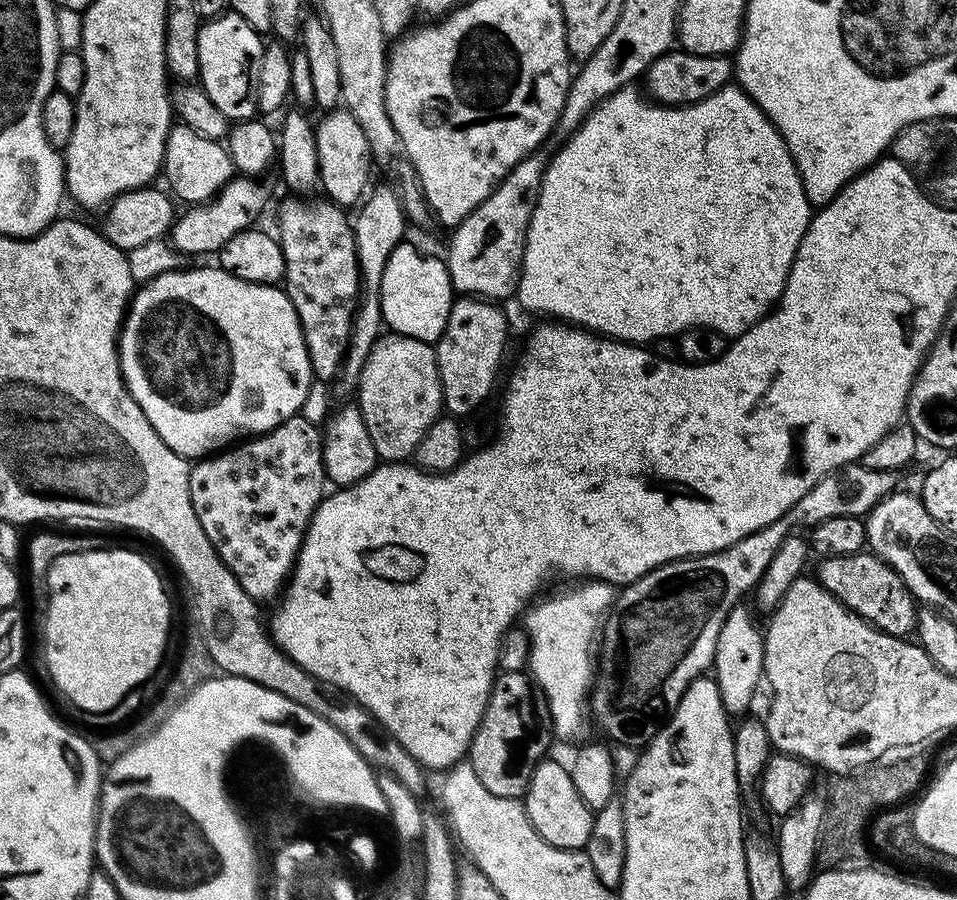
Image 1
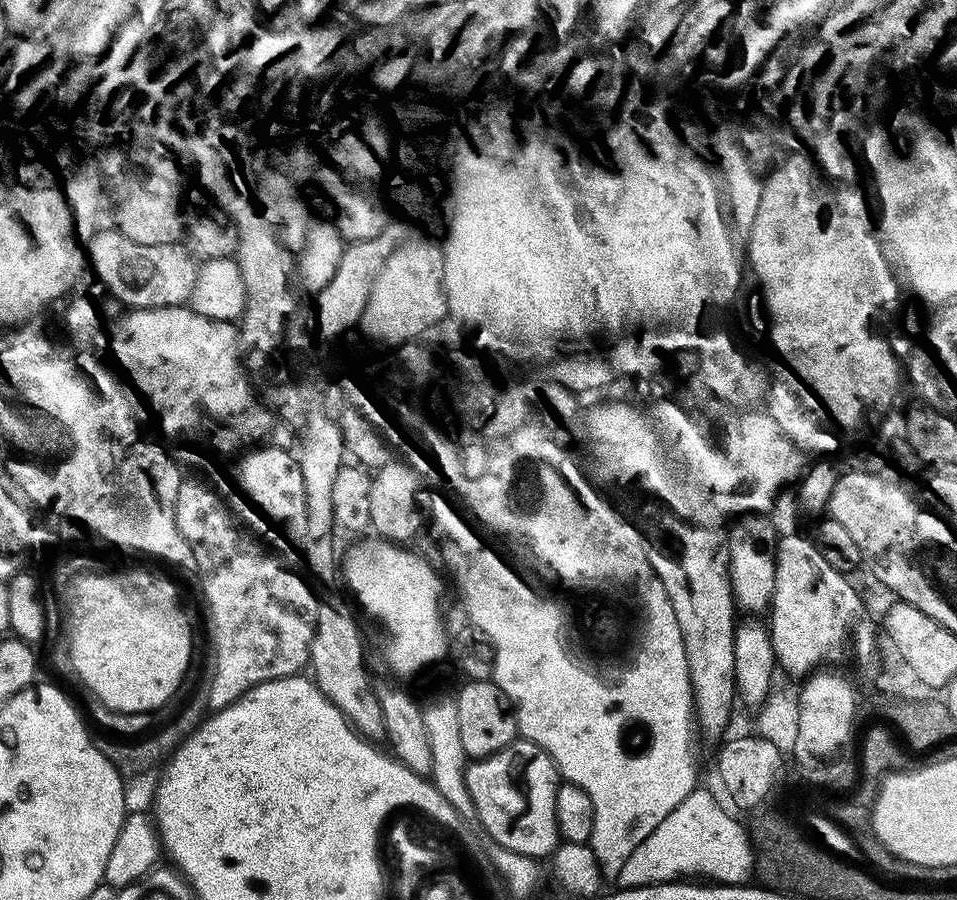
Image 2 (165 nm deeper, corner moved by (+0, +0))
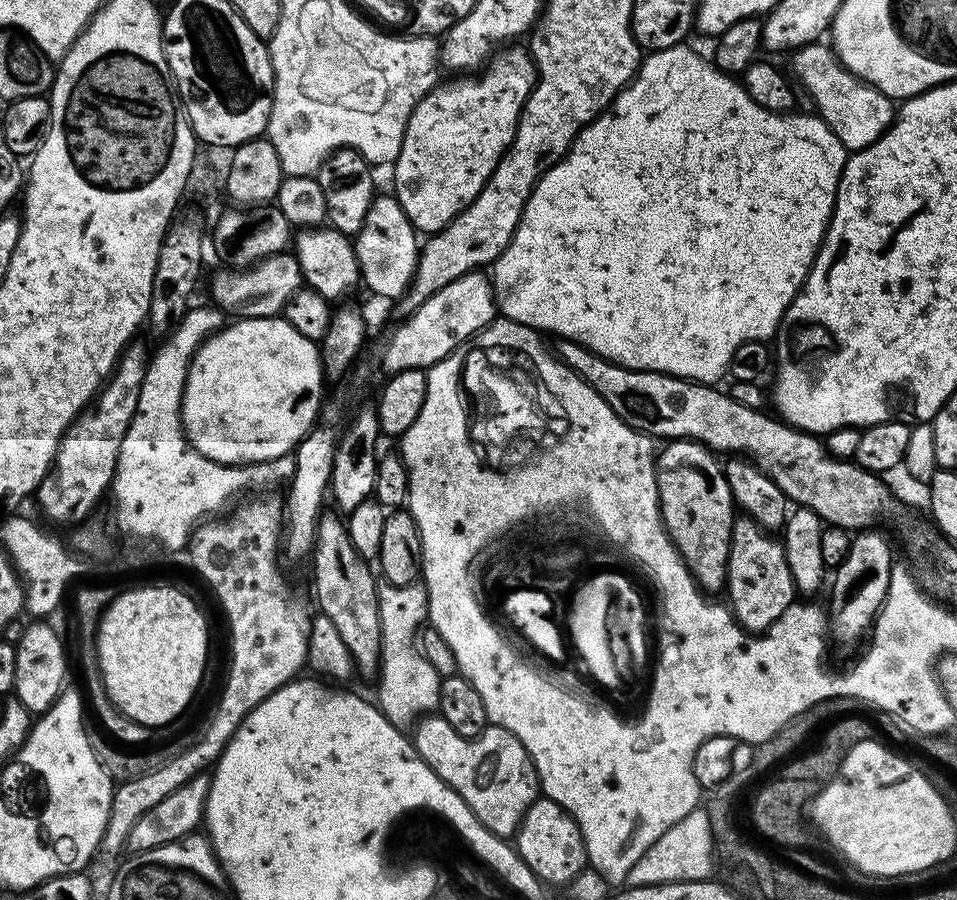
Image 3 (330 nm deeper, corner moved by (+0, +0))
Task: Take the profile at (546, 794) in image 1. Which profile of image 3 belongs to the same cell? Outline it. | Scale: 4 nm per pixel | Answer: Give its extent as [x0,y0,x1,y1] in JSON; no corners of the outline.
[414,714,541,838]

